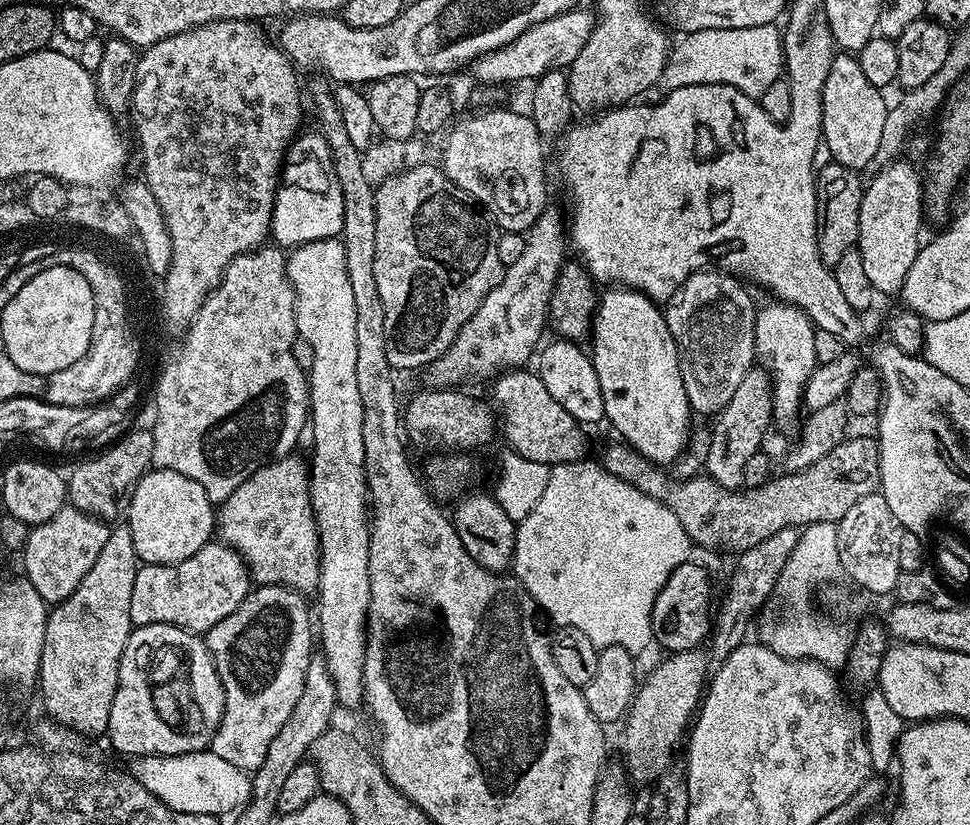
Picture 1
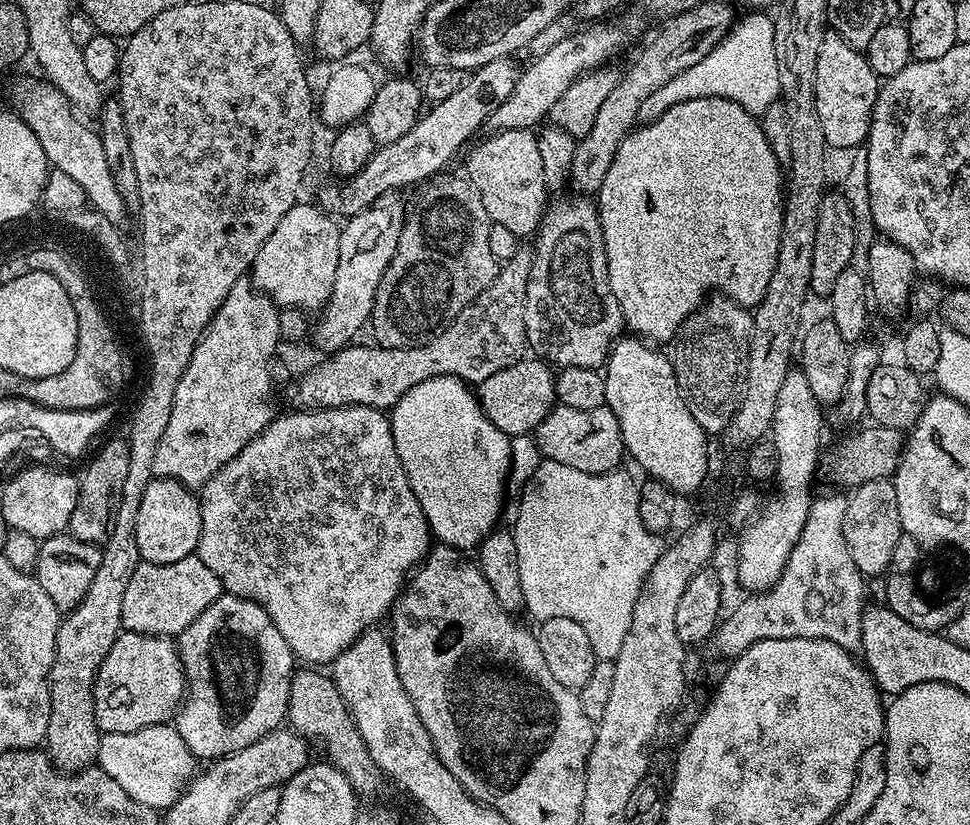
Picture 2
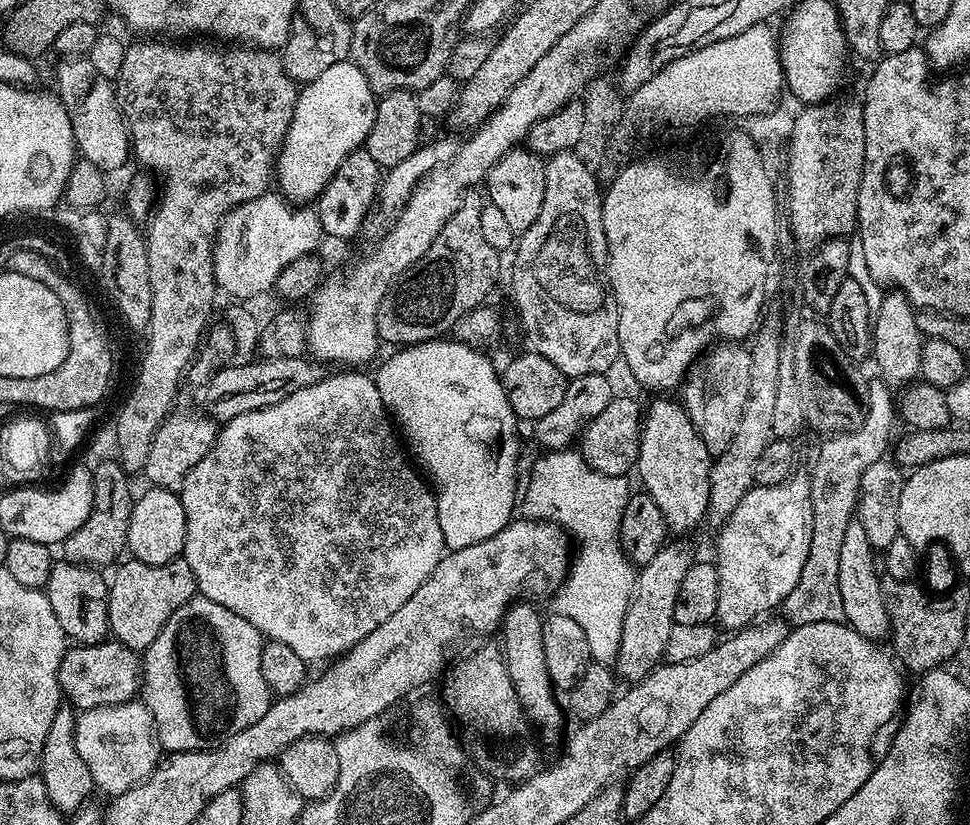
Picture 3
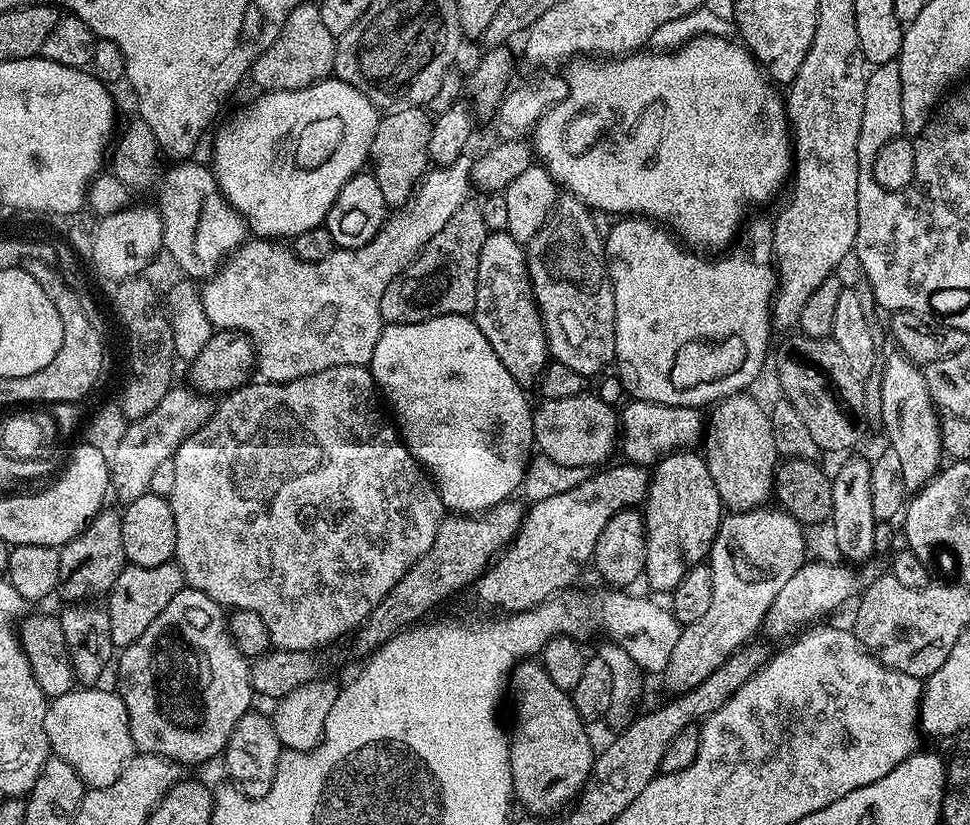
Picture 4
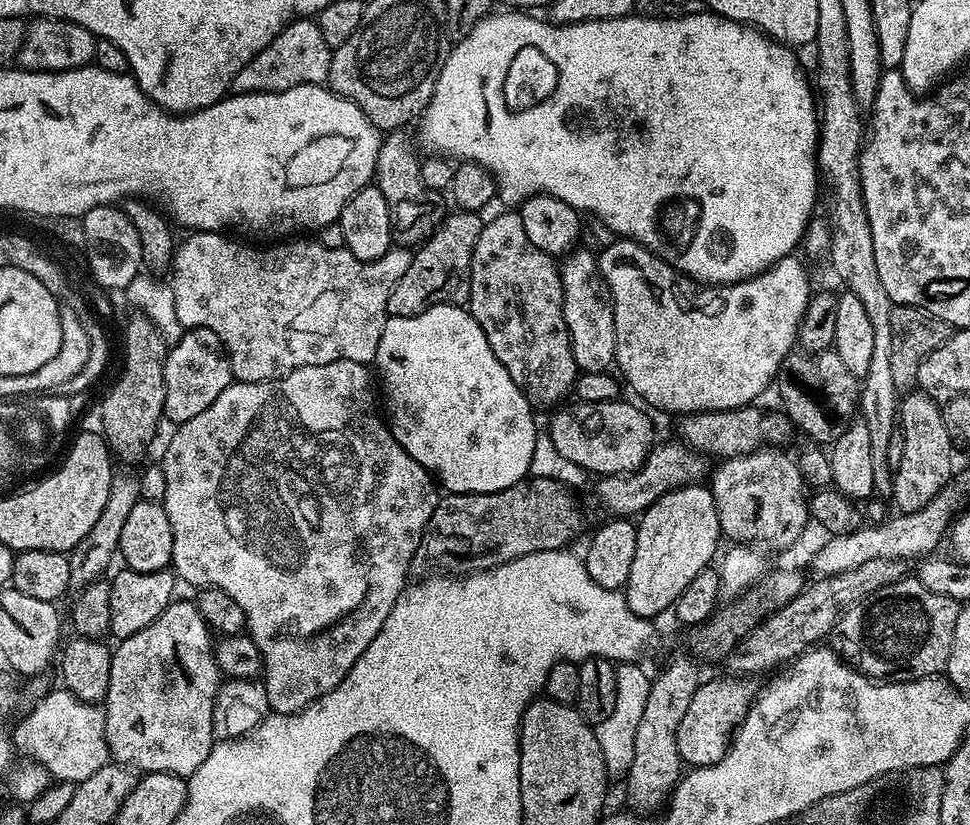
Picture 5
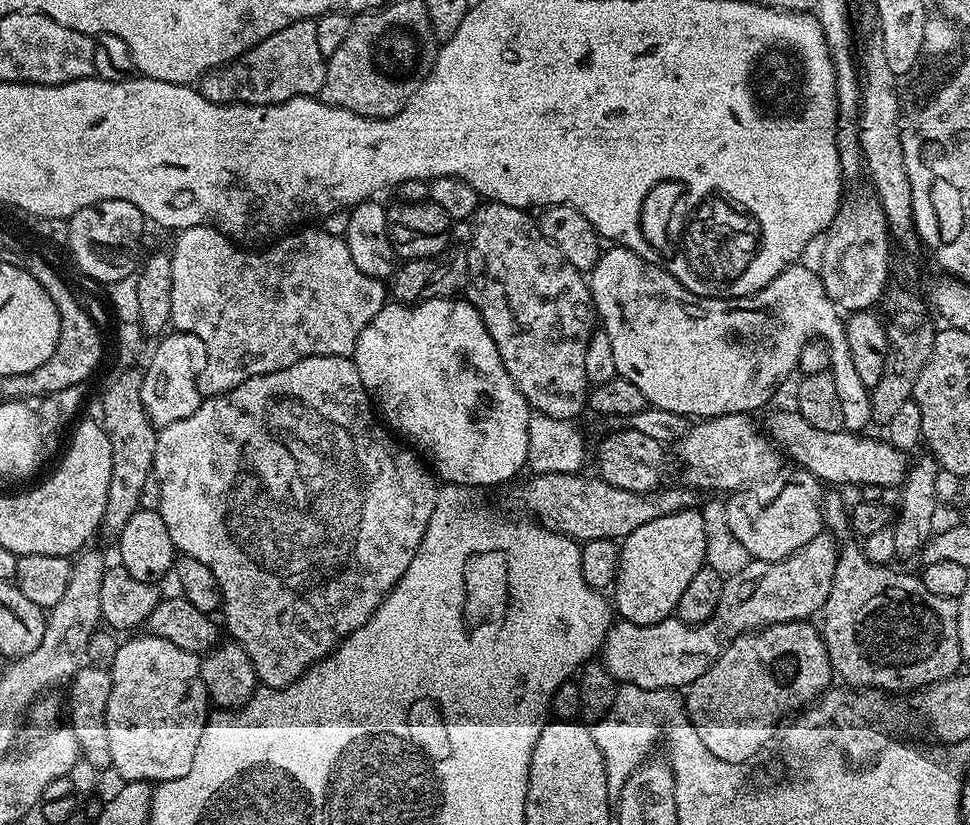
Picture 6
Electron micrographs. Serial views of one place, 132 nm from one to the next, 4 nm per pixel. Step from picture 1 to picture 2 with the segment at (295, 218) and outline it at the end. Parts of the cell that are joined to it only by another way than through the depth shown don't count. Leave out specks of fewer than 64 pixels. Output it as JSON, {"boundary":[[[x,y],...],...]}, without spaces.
{"boundary":[[[503,56],[475,69],[464,84],[458,86],[456,93],[450,94],[450,98],[433,103],[432,112],[425,111],[415,126],[406,130],[402,138],[398,138],[398,142],[379,145],[372,155],[372,161],[358,175],[340,183],[344,185],[326,185],[320,192],[319,207],[337,217],[347,218],[358,214],[378,198],[389,193],[399,193],[399,188],[408,188],[411,184],[423,185],[431,181],[440,174],[435,172],[442,171],[459,154],[460,147],[464,143],[467,145],[473,139],[471,136],[487,125],[488,116],[494,114],[494,110],[498,110],[498,106],[502,106],[502,102],[506,102],[510,94],[514,94],[514,86],[521,73],[514,61],[512,56]]]}

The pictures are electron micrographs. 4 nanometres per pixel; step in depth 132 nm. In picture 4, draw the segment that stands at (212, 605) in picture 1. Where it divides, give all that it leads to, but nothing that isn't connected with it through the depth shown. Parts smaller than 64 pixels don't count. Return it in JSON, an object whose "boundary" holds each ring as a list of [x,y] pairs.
{"boundary":[[[175,562],[162,566],[128,564],[124,567],[112,588],[106,593],[113,649],[122,650],[126,646],[138,642],[138,638],[142,638],[142,634],[146,634],[150,622],[154,622],[154,618],[158,618],[158,614],[162,614],[162,610],[166,610],[166,606],[170,606],[174,594],[178,594],[185,587],[184,575],[179,564]]]}

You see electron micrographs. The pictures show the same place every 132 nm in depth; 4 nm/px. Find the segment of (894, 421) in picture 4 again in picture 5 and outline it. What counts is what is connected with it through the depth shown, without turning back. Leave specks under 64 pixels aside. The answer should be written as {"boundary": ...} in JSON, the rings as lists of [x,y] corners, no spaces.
{"boundary":[[[912,390],[898,404],[898,430],[902,434],[902,462],[893,471],[893,494],[891,503],[896,503],[901,513],[922,510],[935,495],[938,495],[945,485],[953,479],[952,476],[952,440],[954,433],[942,418],[938,406],[925,392]]]}

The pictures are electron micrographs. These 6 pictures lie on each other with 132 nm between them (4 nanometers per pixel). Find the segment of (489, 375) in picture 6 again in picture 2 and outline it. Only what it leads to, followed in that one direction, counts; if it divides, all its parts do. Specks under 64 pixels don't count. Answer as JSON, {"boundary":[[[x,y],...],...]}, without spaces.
{"boundary":[[[431,376],[426,378],[426,382],[418,382],[418,386],[406,390],[406,394],[398,398],[396,405],[390,409],[390,419],[394,434],[394,450],[398,450],[402,470],[406,470],[406,478],[410,478],[410,490],[414,490],[414,498],[418,498],[418,506],[422,506],[422,514],[426,514],[429,533],[439,543],[449,544],[451,548],[475,549],[497,527],[496,519],[500,516],[500,499],[504,496],[504,479],[507,478],[512,468],[512,440],[506,434],[502,434],[502,430],[498,430],[494,422],[490,422],[490,418],[482,410],[476,398],[475,391],[457,376]]]}

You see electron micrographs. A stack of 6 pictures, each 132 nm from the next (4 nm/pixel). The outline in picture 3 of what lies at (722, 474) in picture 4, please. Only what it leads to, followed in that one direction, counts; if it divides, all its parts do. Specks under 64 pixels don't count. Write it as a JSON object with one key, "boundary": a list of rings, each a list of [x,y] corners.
{"boundary":[[[716,342],[703,354],[696,357],[682,385],[682,403],[684,412],[690,418],[694,430],[706,442],[708,455],[715,458],[730,446],[730,438],[734,438],[734,430],[738,430],[738,422],[742,419],[742,410],[746,406],[746,394],[750,394],[750,351],[740,342]]]}

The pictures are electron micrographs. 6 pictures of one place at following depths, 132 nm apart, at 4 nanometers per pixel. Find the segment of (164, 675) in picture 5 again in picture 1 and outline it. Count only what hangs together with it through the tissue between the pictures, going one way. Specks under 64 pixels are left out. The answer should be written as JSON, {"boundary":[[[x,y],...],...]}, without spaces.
{"boundary":[[[281,584],[253,587],[234,614],[226,614],[218,626],[206,633],[206,643],[224,687],[224,713],[210,751],[249,774],[262,766],[266,750],[270,750],[270,742],[278,738],[278,730],[282,730],[294,706],[298,706],[298,698],[306,682],[306,670],[314,655],[314,616],[308,613],[308,604],[304,600],[307,599],[301,593]]]}

